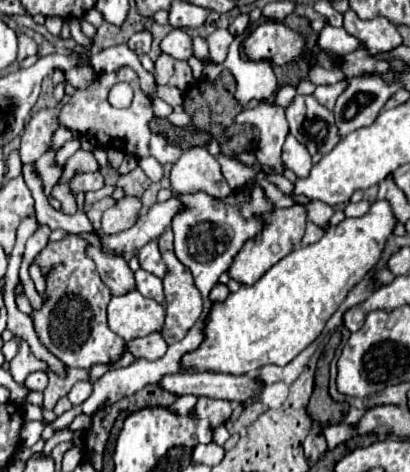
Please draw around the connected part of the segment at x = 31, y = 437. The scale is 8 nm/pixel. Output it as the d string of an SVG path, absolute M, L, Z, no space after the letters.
M27 421L25 425L23 425L23 429L21 429L21 441L23 441L23 445L25 447L31 447L31 445L35 445L41 437L41 429L45 427L45 421Z

